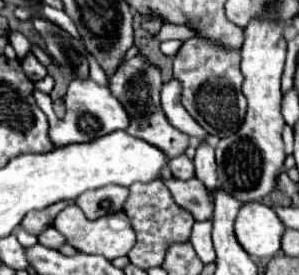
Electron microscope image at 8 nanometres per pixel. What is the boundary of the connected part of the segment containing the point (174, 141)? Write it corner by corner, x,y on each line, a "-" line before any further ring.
137,55
137,57
121,63
117,73
111,77
109,87
111,87
111,93
129,111
129,117
131,117
131,125
127,127
129,135
155,145
157,149
165,151
165,155
169,155
169,157
181,155
185,151
185,147
189,145
189,137
185,133
177,131
175,127
171,127
169,121
165,119
165,113
161,113
161,103
159,103
161,75
159,75
159,69
155,65
149,65
143,57

